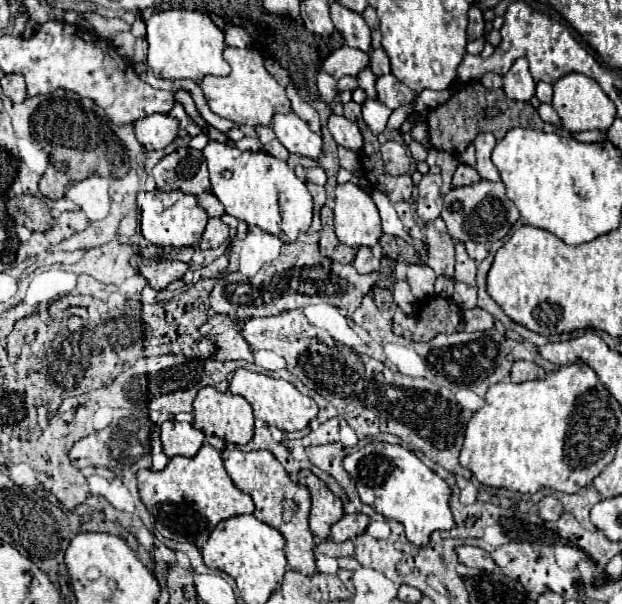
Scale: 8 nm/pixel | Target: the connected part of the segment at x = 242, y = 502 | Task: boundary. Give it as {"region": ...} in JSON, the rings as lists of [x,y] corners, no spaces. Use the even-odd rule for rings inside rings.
{"region":[[[205,444],[193,458],[173,456],[169,464],[161,470],[139,470],[139,494],[141,502],[155,516],[155,528],[169,540],[195,542],[201,548],[213,528],[231,516],[253,514],[255,504],[249,494],[237,490],[223,468],[221,454],[213,446]]]}

